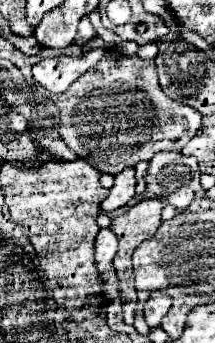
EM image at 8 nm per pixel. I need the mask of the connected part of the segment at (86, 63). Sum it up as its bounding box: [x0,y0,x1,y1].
[34,38,108,94]

